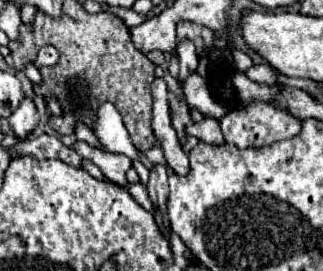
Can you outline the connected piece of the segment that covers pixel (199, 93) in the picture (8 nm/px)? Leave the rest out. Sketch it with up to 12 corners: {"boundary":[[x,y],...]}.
{"boundary":[[193,73],[182,82],[187,103],[207,117],[229,113],[207,81]]}

